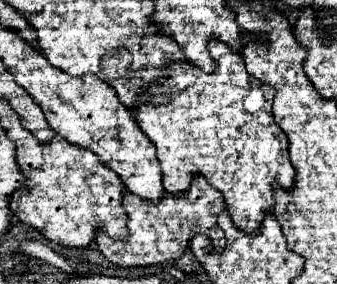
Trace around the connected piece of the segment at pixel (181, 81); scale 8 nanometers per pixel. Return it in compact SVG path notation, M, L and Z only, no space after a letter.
M209 40L211 58L217 62L213 74L205 74L201 68L191 62L171 64L169 78L161 80L151 88L153 102L133 110L135 120L139 122L145 136L157 146L157 158L163 168L163 186L169 194L183 194L191 186L191 178L201 174L207 182L219 190L225 198L225 208L233 224L245 234L257 234L267 212L273 212L273 186L291 190L295 182L295 168L289 160L289 142L285 132L273 122L271 106L275 90L269 84L253 78L243 64L243 56L235 54L227 44Z

